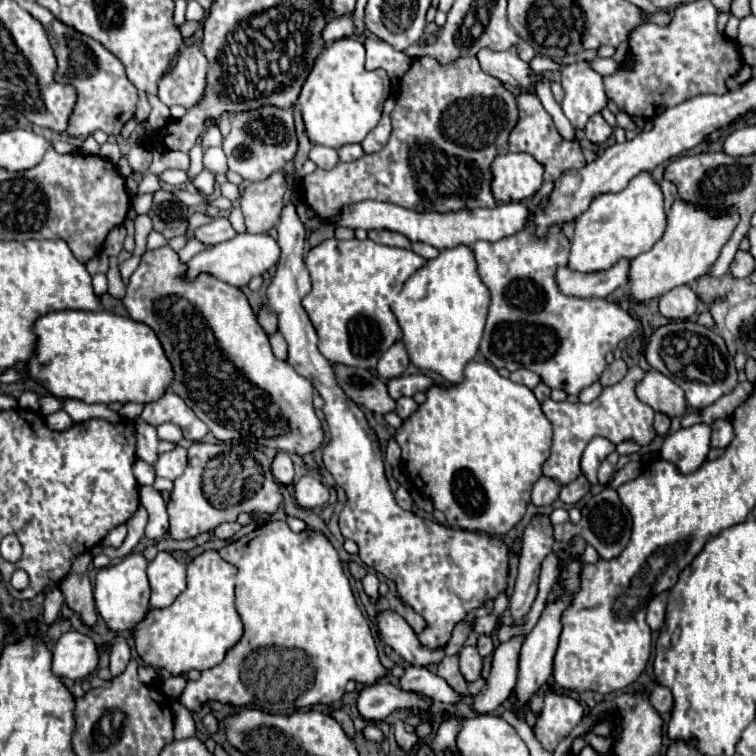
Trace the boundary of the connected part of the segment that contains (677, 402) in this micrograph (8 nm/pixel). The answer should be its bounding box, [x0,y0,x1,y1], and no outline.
[636,370,686,418]

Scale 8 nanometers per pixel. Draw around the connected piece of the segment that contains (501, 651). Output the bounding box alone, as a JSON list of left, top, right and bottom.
[470,636,526,714]

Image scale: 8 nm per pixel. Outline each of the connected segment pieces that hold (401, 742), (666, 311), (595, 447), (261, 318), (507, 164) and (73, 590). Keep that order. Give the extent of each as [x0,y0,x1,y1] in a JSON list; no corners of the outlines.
[[394,720,418,750],[660,286,698,320],[580,436,616,486],[258,304,278,334],[490,154,544,202],[60,552,96,626]]

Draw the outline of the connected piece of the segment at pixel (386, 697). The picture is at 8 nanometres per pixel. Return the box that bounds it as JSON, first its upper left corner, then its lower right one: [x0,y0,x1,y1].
[356,682,430,720]

